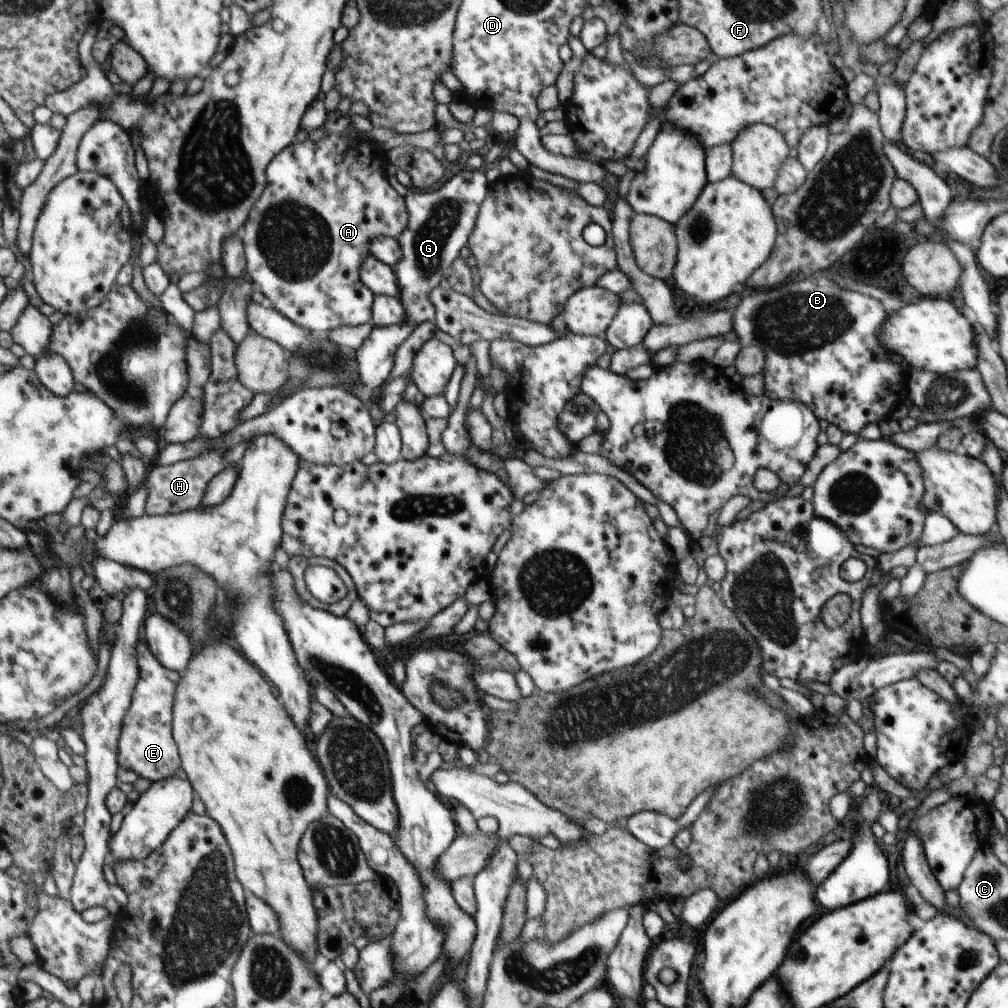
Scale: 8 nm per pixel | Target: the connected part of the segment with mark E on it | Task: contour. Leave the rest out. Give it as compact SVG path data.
M144 637L140 638L136 646L136 654L140 677L133 693L131 707L123 719L118 740L118 761L120 766L134 771L139 778L149 779L154 783L175 777L175 772L182 767L182 758L172 731L175 695L182 676L161 662Z

